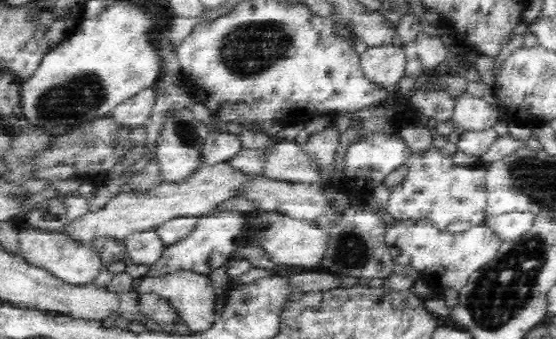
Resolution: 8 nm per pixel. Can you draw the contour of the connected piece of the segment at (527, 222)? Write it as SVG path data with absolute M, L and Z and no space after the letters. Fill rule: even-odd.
M505 212L491 219L484 218L485 223L491 226L496 232L501 234L505 242L517 242L520 236L529 233L533 226L538 222L538 216L535 212Z

